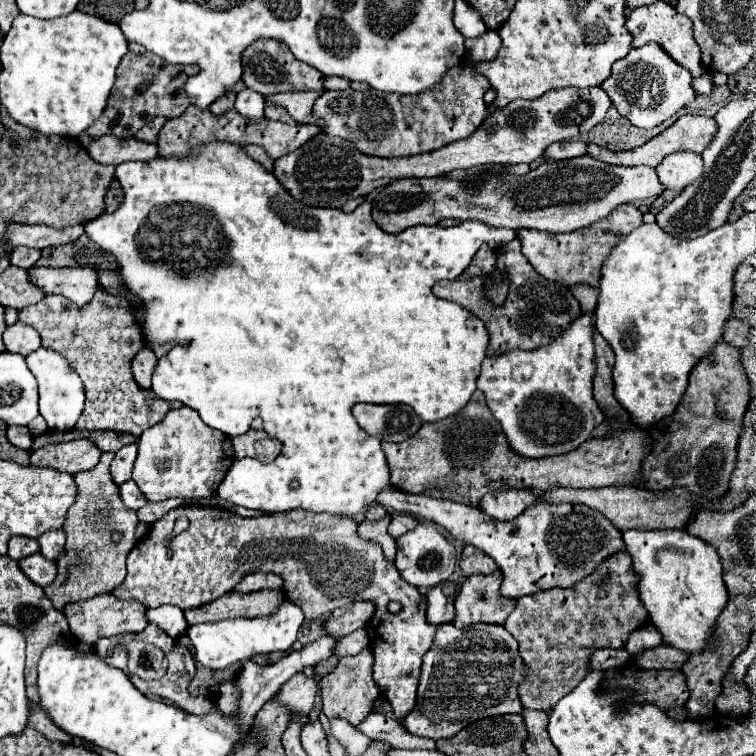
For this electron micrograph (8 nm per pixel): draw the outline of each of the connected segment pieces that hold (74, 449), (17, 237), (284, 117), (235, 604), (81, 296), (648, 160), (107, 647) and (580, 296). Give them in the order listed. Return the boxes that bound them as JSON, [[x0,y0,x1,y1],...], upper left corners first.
[[30,439,102,475],[6,225,84,249],[264,105,296,125],[184,591,282,625],[28,267,100,305],[586,115,716,167],[94,637,118,661],[570,285,598,311]]

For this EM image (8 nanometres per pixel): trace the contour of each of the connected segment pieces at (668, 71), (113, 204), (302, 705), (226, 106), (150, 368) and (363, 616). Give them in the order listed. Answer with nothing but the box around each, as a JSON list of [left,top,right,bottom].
[[600,43,696,129],[106,179,124,213],[276,673,316,717],[210,91,236,115],[132,347,156,389],[324,603,374,639]]

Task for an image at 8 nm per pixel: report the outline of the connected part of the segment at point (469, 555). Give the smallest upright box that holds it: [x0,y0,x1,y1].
[460,545,498,577]

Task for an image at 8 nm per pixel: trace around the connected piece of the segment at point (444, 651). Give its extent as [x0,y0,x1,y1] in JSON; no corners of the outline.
[404,623,524,739]

